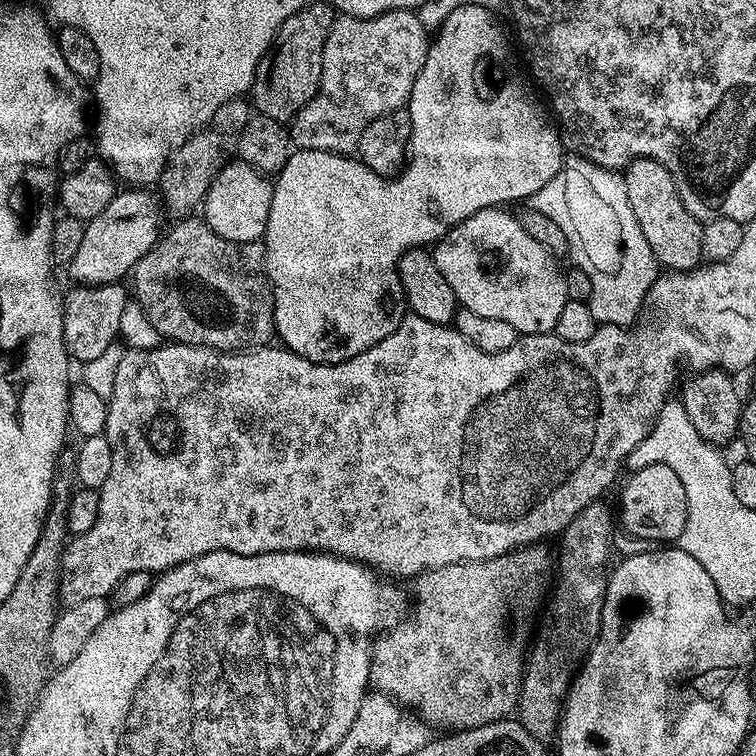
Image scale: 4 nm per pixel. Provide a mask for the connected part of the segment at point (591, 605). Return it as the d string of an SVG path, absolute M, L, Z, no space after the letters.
M603 499L595 500L590 506L586 506L582 510L578 510L578 514L573 518L573 520L568 523L562 535L559 537L560 540L560 560L558 556L558 568L560 564L560 577L556 580L556 593L552 596L552 605L548 608L548 621L544 624L544 629L540 632L540 637L535 640L531 645L530 651L526 656L526 667L524 670L524 678L520 682L520 699L518 701L518 722L523 728L530 733L533 738L541 742L548 742L548 739L555 737L557 735L558 729L560 727L560 718L564 710L564 702L568 698L568 691L572 689L572 681L575 680L577 672L580 670L580 665L584 663L589 652L592 651L593 644L596 643L597 638L600 636L600 623L602 622L602 606L604 605L604 595L608 589L608 577L610 575L610 563L608 564L608 559L612 556L612 524L614 528L614 512L604 505L605 501Z

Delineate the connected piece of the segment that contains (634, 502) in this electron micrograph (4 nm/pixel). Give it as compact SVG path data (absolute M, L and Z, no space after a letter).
M647 464L645 468L635 469L631 475L620 492L619 527L621 524L640 540L675 541L682 534L682 526L686 526L686 489L678 474L674 474L670 466Z

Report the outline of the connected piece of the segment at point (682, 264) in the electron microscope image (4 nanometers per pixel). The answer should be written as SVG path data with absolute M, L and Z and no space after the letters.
M642 156L627 161L622 175L626 198L630 198L630 210L634 218L638 218L638 227L642 229L646 242L650 242L656 261L673 272L688 272L691 268L701 267L702 224L690 214L690 210L686 210L674 186L674 178L670 178L670 170L657 160Z

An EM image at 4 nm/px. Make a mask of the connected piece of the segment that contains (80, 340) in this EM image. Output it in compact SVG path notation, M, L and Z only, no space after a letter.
M123 283L93 284L91 286L72 286L62 296L64 313L62 314L62 338L69 357L76 360L96 360L108 352L112 343L117 343L120 335L119 319L122 318L122 306L130 299L124 293Z

